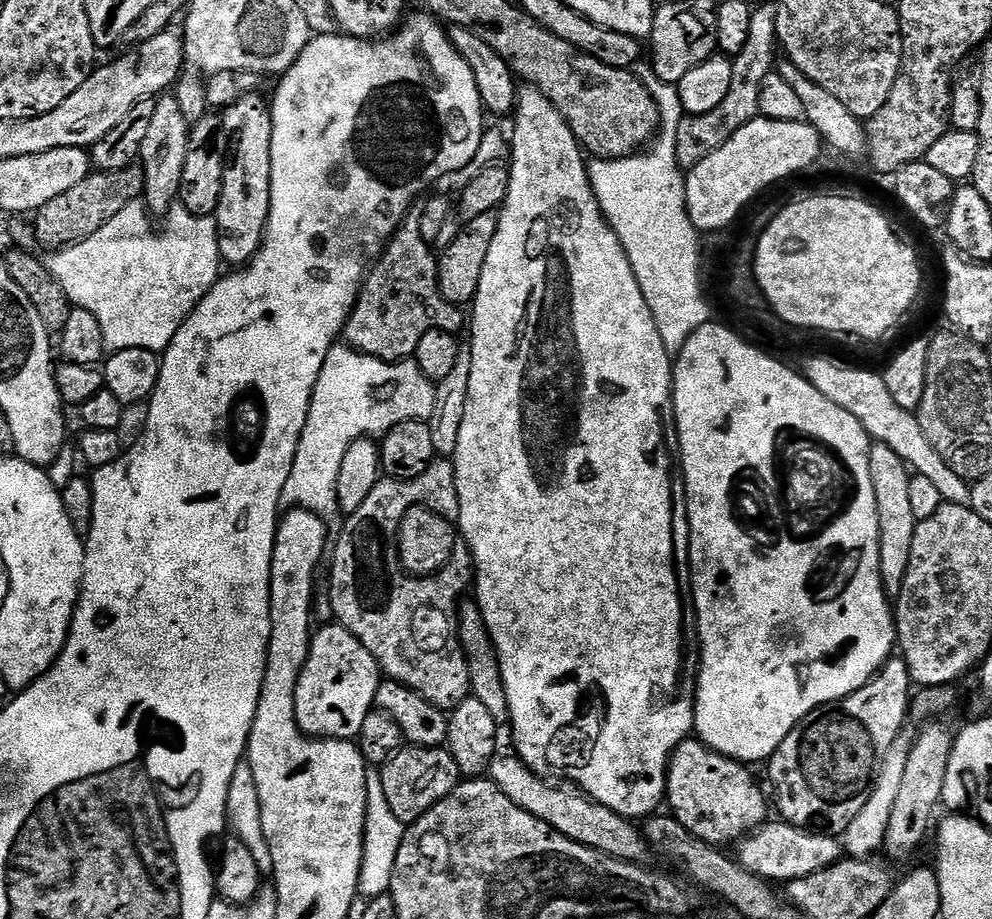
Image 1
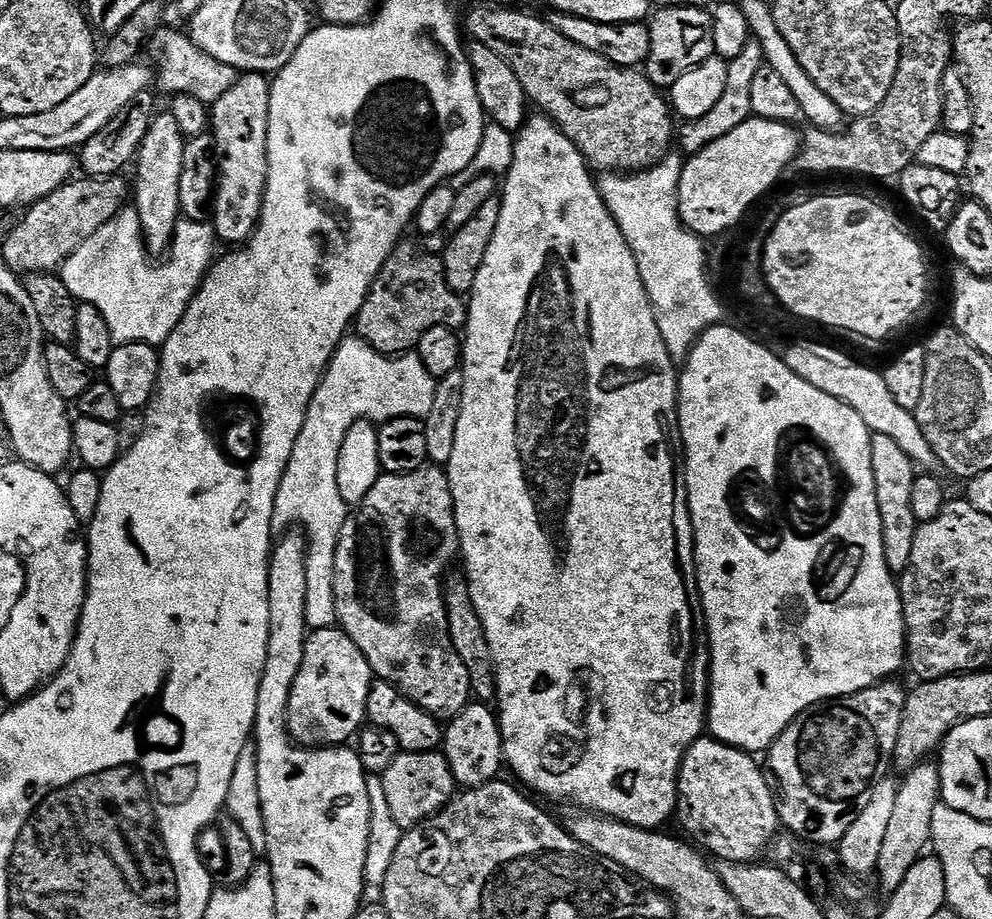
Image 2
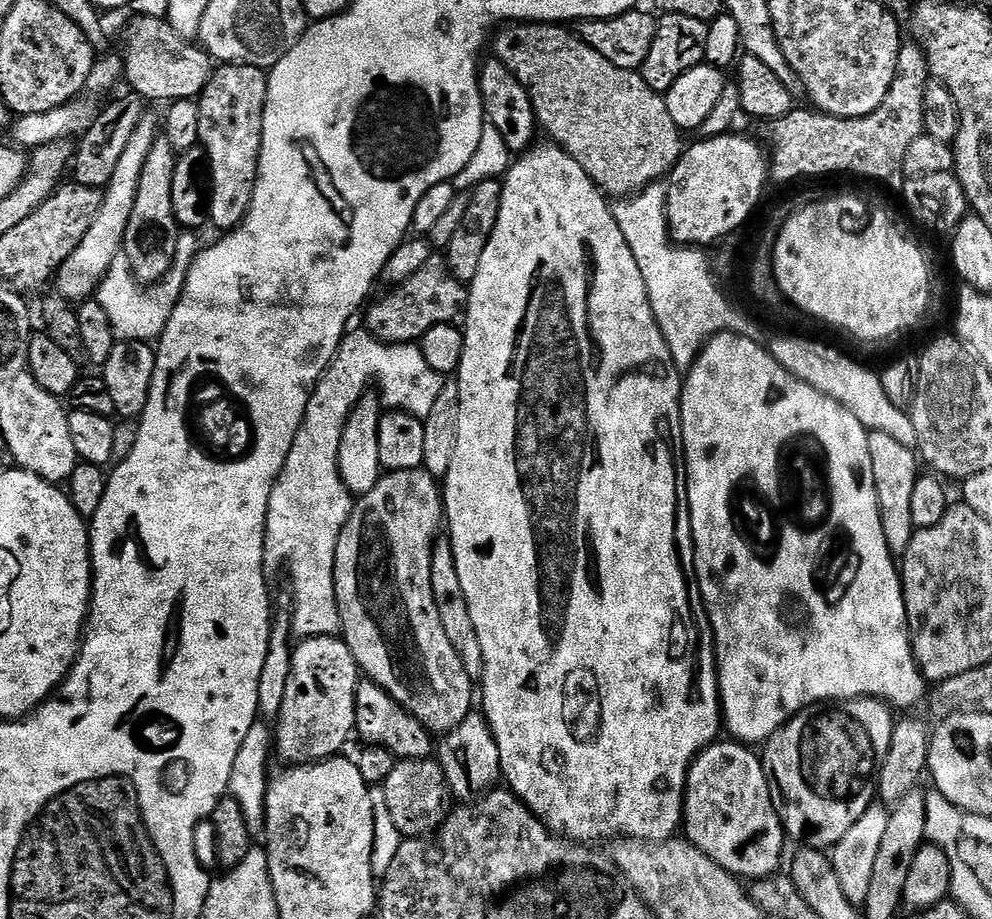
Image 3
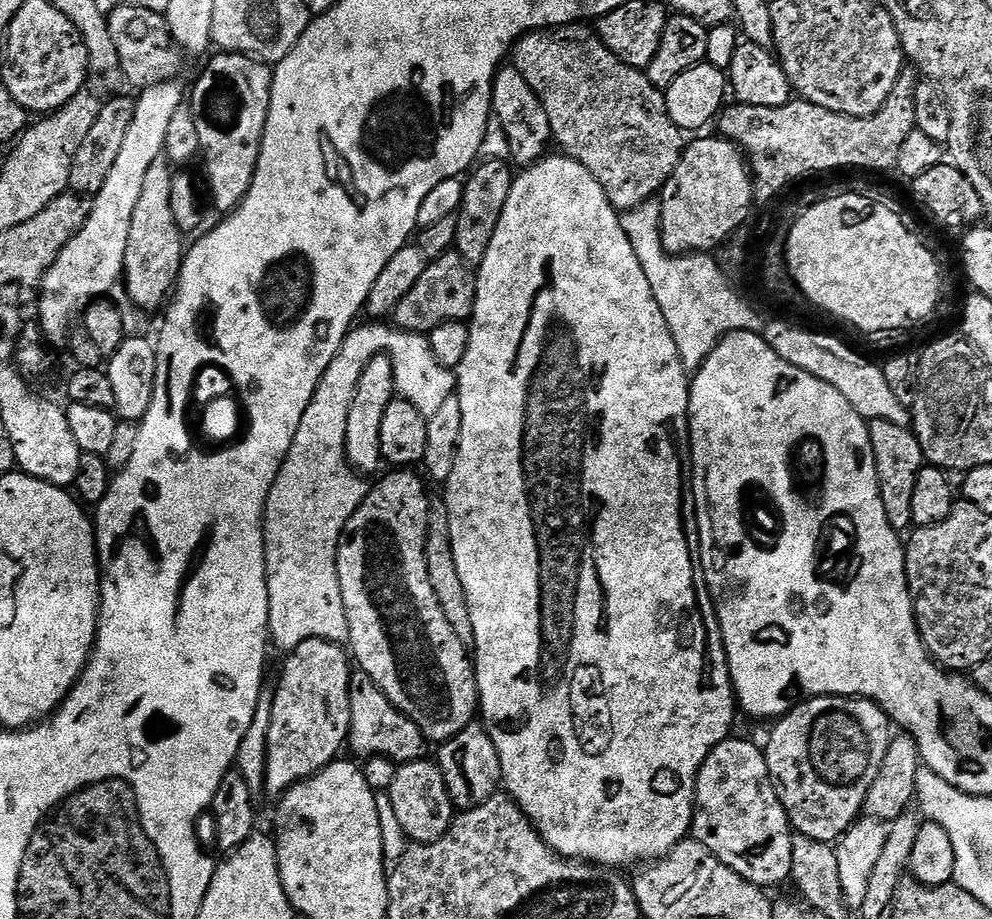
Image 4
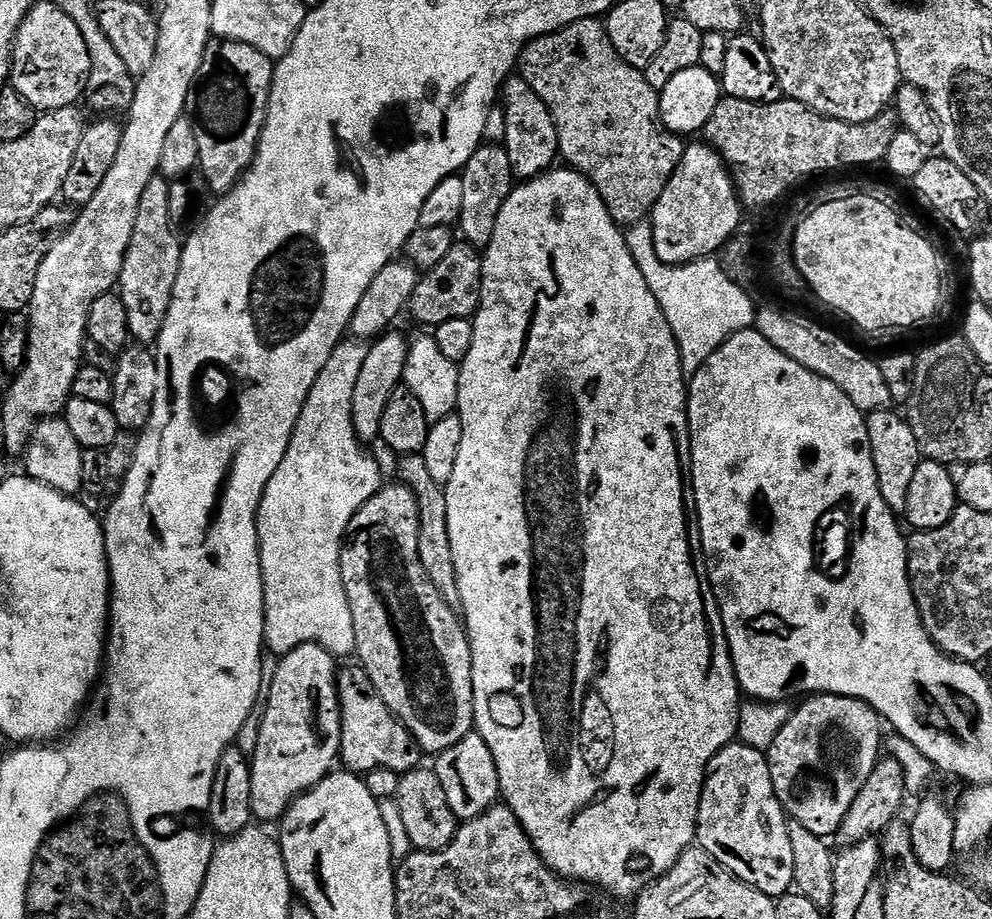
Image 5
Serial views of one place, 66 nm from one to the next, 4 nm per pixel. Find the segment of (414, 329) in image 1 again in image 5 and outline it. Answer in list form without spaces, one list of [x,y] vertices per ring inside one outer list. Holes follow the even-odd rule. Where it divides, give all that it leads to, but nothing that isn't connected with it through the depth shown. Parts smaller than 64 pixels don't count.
[[[463,242],[453,243],[450,254],[438,262],[429,272],[423,273],[416,281],[416,289],[410,298],[407,311],[420,324],[435,326],[454,318],[472,318],[480,307],[482,270],[484,261],[477,249]]]

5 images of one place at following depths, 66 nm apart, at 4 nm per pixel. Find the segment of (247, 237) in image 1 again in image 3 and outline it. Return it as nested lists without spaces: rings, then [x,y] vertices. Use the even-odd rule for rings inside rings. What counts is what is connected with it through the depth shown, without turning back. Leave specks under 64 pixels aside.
[[[243,62],[225,64],[228,64],[225,68],[217,67],[213,71],[211,82],[198,97],[198,130],[210,169],[211,227],[231,230],[244,221],[254,198],[262,150],[268,72]]]

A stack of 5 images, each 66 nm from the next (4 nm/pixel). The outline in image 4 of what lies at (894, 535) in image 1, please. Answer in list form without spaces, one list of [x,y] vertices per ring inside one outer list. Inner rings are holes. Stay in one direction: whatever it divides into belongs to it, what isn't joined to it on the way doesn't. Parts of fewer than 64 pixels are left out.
[[[873,420],[869,423],[868,433],[870,434],[870,446],[874,450],[874,462],[878,470],[882,506],[886,506],[886,518],[890,518],[890,526],[895,532],[907,533],[913,527],[914,482],[918,478],[920,469],[926,464],[924,451],[911,427],[903,428],[894,422]]]

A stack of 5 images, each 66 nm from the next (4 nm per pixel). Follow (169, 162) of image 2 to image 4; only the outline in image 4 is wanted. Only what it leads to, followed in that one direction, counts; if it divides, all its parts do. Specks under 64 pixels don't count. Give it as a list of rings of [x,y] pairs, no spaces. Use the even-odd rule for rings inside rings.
[[[161,158],[151,163],[138,202],[134,205],[134,219],[130,221],[122,288],[124,284],[133,306],[144,312],[159,313],[165,307],[180,278],[180,267],[184,265],[186,238],[174,222],[174,210],[170,210],[173,175],[173,165],[169,164],[167,159]]]

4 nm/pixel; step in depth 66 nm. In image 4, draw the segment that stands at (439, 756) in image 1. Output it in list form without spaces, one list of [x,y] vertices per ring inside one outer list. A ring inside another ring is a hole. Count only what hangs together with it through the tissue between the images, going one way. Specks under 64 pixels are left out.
[[[411,760],[408,764],[399,765],[394,782],[387,790],[390,806],[394,806],[394,815],[398,817],[398,826],[402,826],[405,837],[412,844],[438,842],[454,819],[454,805],[446,790],[439,763],[432,761],[431,764],[430,760]]]

